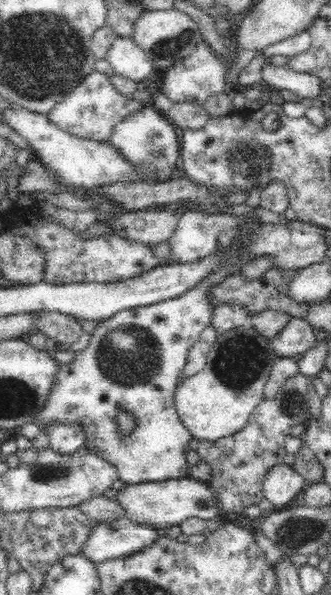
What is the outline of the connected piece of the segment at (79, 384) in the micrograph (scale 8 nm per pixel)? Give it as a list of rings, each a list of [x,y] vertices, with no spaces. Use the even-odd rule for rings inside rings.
[[[234,268],[218,270],[209,275],[206,281],[202,281],[202,284],[180,297],[120,311],[109,319],[103,320],[98,325],[98,329],[91,334],[90,345],[84,351],[80,351],[70,364],[60,364],[60,373],[56,375],[50,395],[32,421],[36,420],[44,432],[47,425],[54,421],[82,424],[86,430],[85,446],[95,449],[95,452],[106,461],[111,461],[118,470],[119,479],[124,483],[134,485],[189,476],[190,465],[186,460],[186,453],[191,449],[188,444],[192,435],[182,424],[175,410],[175,389],[192,345],[200,340],[201,333],[211,323],[213,307],[207,299],[209,290],[212,286],[220,284],[224,277],[234,273],[236,273]],[[120,411],[131,413],[138,422],[136,429],[130,435],[121,435],[115,426],[114,422]]]

